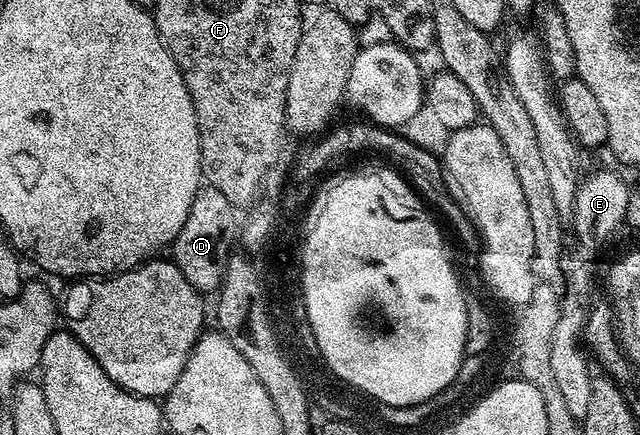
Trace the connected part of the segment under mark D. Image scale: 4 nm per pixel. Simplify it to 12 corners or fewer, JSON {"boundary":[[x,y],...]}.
{"boundary":[[206,184],[171,246],[202,295],[220,290],[238,210]]}

